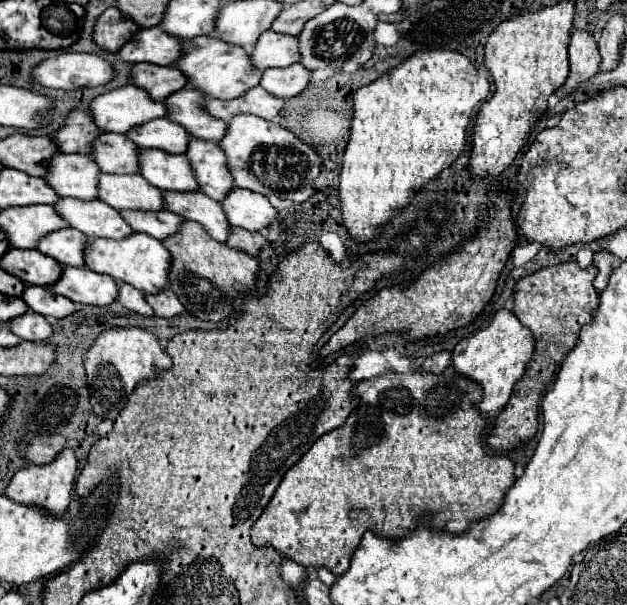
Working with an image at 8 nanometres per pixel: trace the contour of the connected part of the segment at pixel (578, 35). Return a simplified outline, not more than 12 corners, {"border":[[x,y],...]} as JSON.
{"border":[[590,32],[570,38],[570,74],[556,90],[566,96],[600,68],[598,44]]}

